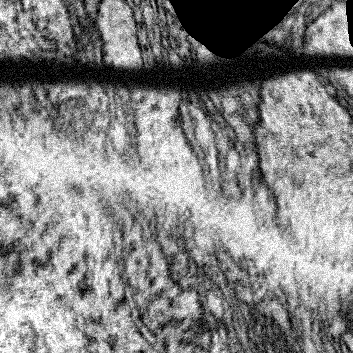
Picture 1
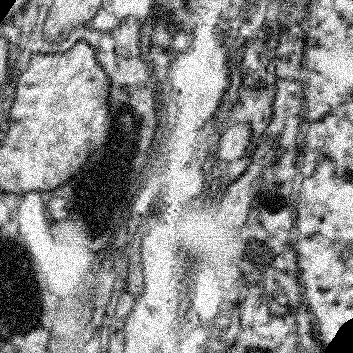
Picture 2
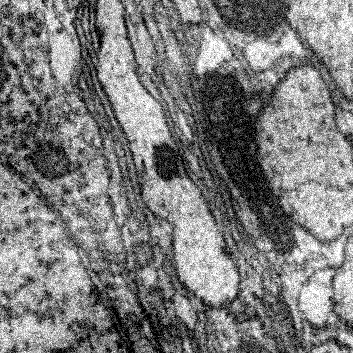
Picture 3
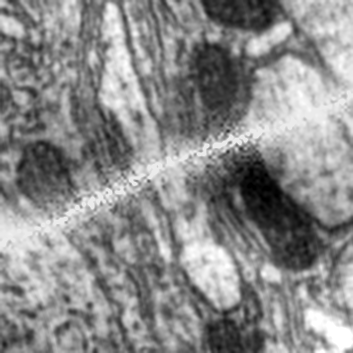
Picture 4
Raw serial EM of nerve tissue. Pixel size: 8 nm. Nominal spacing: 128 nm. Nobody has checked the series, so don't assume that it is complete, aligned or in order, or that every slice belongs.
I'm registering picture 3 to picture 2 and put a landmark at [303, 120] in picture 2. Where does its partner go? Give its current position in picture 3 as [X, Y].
[99, 279]

